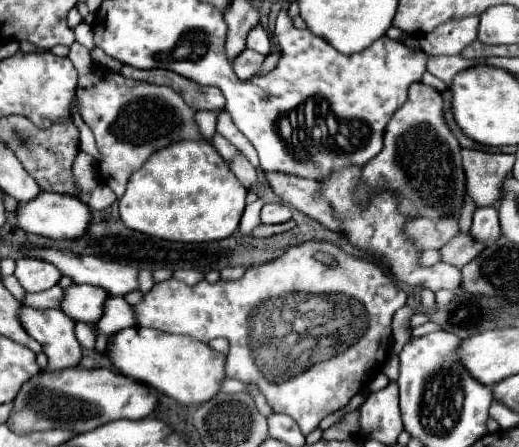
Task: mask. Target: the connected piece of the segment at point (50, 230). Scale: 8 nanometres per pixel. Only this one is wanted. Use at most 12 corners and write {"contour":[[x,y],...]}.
{"contour":[[62,193],[18,203],[16,227],[50,239],[76,239],[90,209]]}

